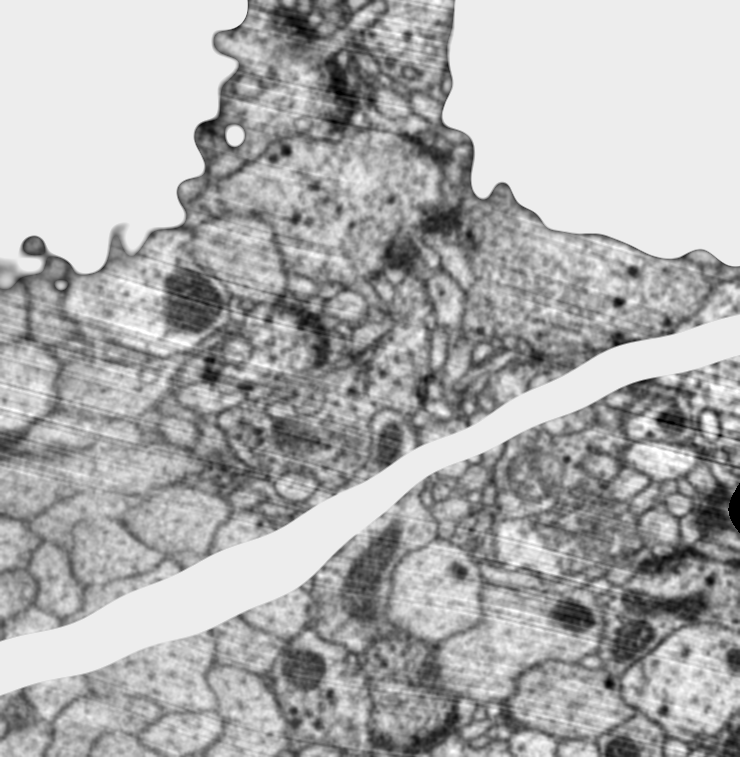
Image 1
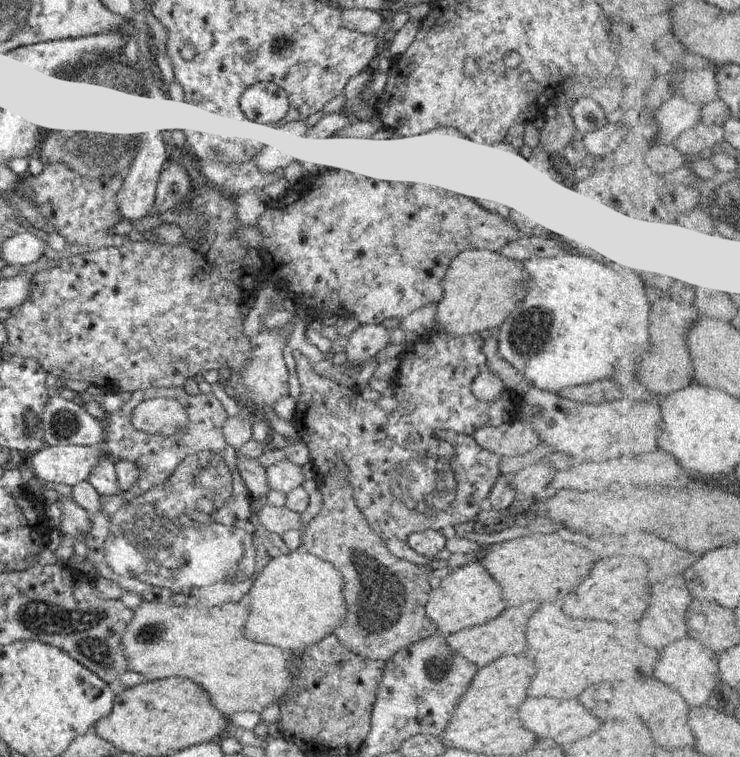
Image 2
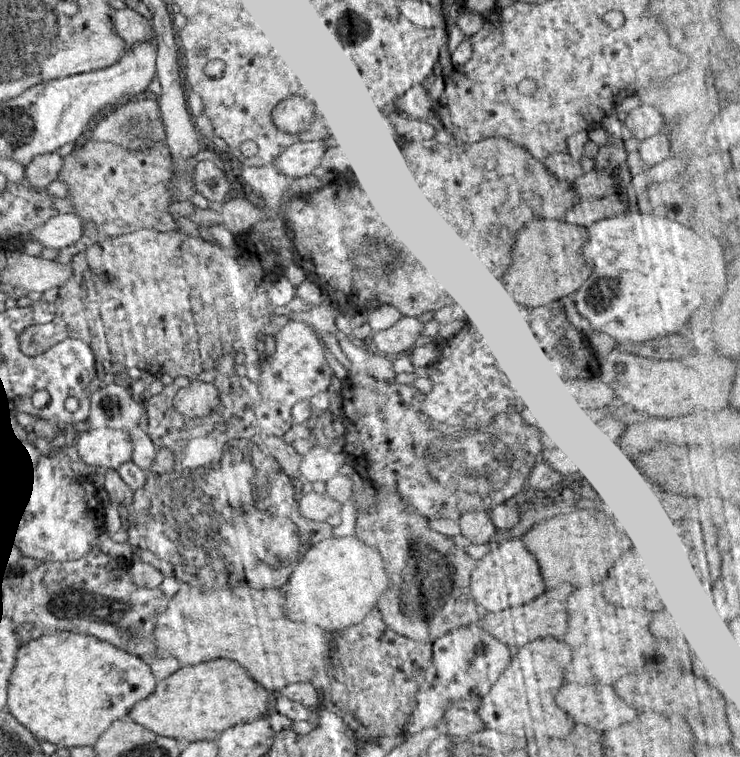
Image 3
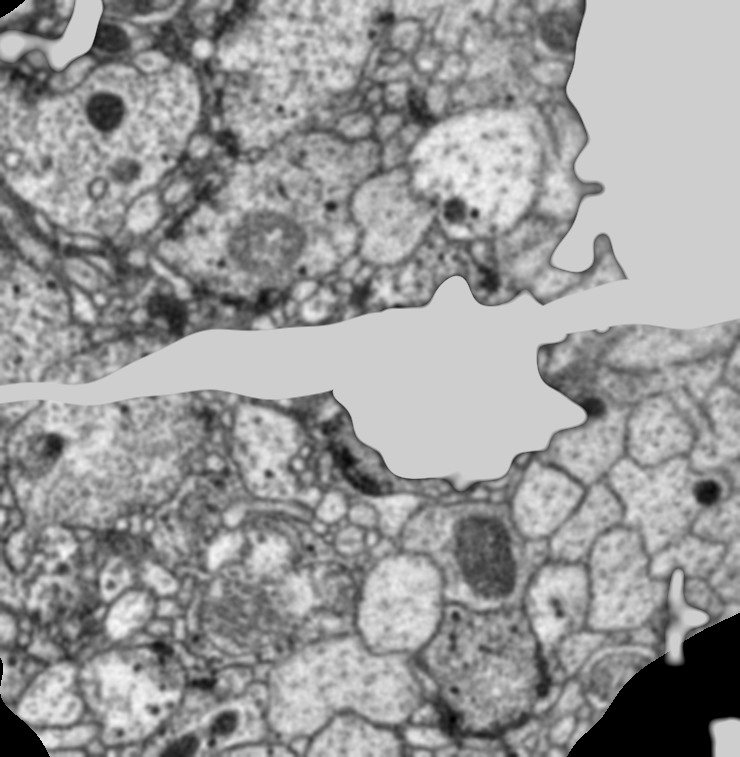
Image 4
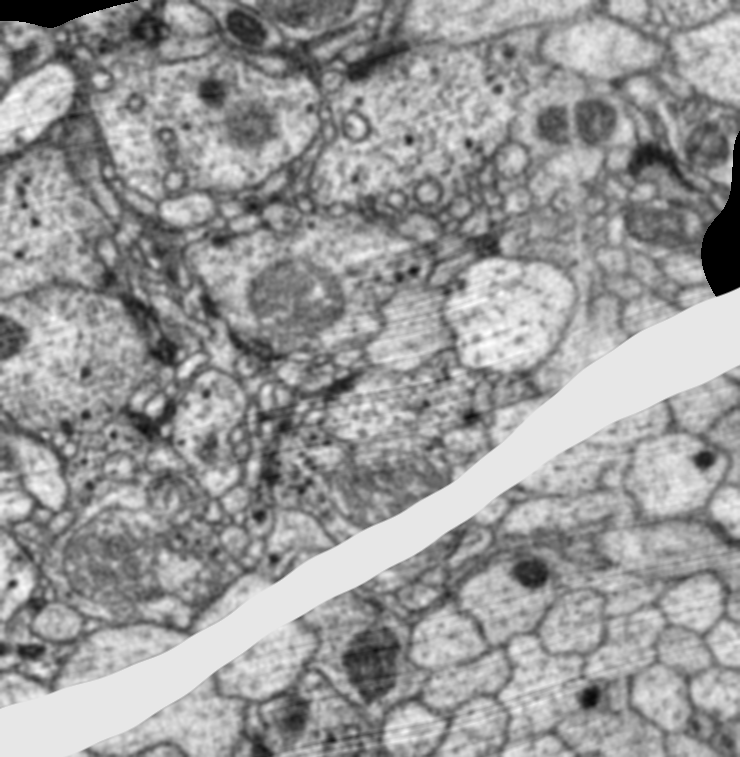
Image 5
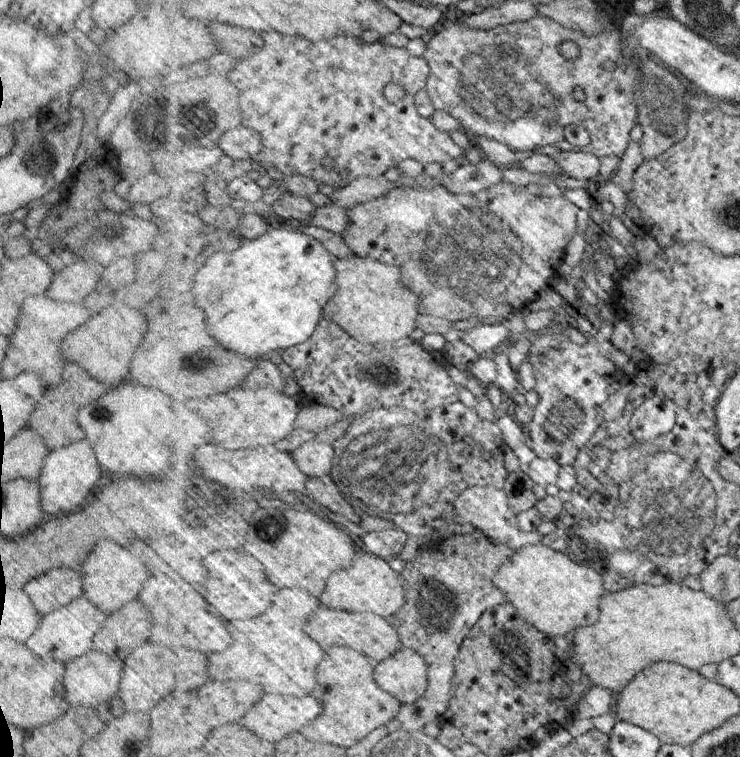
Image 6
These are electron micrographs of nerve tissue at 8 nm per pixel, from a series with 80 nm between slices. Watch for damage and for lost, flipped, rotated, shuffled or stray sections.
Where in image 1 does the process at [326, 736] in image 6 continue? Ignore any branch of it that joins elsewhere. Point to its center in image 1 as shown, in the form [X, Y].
[254, 729]

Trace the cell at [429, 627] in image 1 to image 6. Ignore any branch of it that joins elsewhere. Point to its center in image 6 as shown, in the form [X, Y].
[550, 592]

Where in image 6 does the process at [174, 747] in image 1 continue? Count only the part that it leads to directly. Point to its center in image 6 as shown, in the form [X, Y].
[271, 718]

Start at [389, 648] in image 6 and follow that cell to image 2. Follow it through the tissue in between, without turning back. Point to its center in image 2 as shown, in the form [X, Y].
[485, 644]

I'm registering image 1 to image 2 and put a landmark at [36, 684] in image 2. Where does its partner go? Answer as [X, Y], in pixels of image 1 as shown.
[700, 667]

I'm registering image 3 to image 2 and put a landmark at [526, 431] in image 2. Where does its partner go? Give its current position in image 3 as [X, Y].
[607, 386]

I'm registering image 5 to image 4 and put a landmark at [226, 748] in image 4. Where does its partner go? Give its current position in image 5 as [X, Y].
[27, 672]

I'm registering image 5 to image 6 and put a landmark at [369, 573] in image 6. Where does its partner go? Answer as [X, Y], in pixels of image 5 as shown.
[434, 629]

